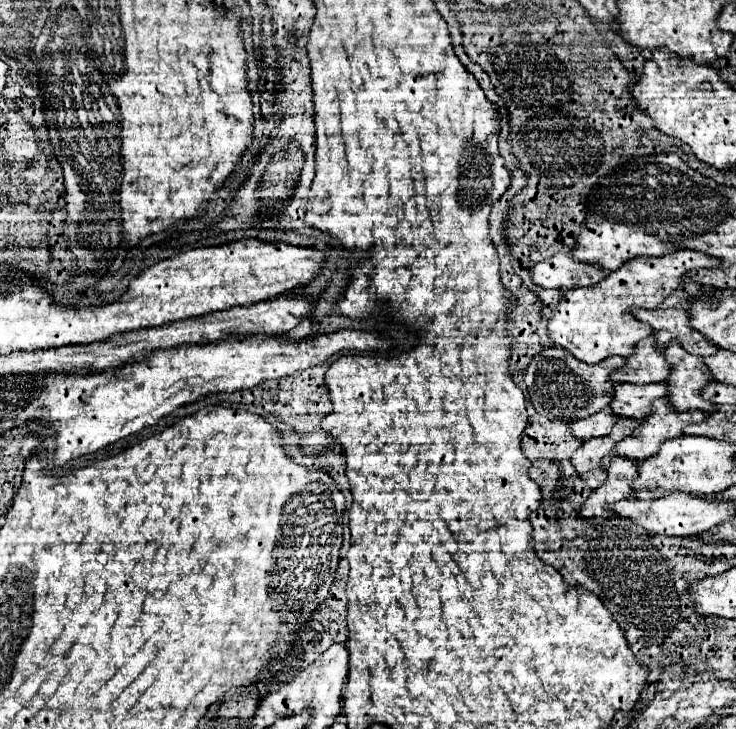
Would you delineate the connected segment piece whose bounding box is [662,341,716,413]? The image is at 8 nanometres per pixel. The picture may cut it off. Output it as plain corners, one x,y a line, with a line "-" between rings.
670,341
662,351
666,361
670,363
668,383
668,401
674,411
690,411
700,409
704,413
712,413
716,407
700,397
700,389
712,381
706,381
706,365
702,359
686,353
678,341

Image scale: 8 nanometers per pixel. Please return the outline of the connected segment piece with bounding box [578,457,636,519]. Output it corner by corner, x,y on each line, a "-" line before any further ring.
612,457
608,465
606,463
602,465
602,469
606,471
608,477
598,489
592,491
592,495
580,507
578,511
580,519
600,517
608,509
608,505
630,497
630,481
634,479
636,461
618,461
618,457

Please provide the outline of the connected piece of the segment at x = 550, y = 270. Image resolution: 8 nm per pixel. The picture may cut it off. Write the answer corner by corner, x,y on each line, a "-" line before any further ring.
558,253
532,267
532,281
542,289
574,289
582,283
598,283
604,271
596,265
578,263
568,253

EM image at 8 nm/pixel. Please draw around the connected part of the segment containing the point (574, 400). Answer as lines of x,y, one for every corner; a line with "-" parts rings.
550,347
532,359
532,363
526,369
524,383
528,387
530,401
536,411
558,409
562,411
566,421
574,421
608,407
610,391
614,391
614,381
610,381
610,373
622,367
624,363
624,357
608,357
598,365
586,365
576,357
568,355
566,349

